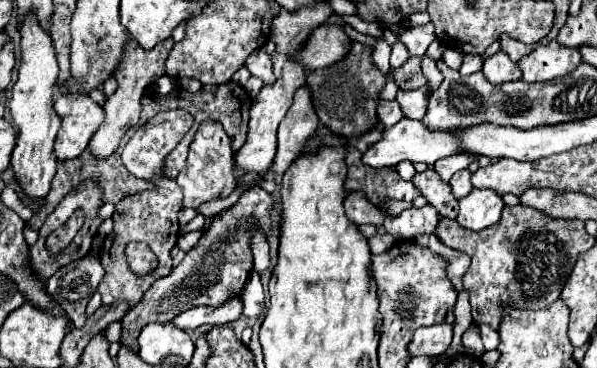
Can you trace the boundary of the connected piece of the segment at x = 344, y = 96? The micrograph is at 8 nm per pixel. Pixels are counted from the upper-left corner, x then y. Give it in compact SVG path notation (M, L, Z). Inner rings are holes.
M351 41L351 51L341 59L339 63L327 67L327 69L317 69L307 77L307 83L313 93L313 103L315 111L325 127L331 131L337 131L339 135L353 137L365 133L371 125L373 119L377 119L377 95L385 85L383 73L373 65L371 61L371 47L363 45L359 41Z

